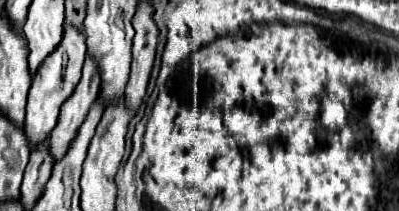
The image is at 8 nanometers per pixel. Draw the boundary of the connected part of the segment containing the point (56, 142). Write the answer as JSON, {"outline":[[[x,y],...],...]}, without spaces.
{"outline":[[[88,55],[84,61],[82,79],[76,85],[74,93],[66,99],[66,103],[62,103],[58,125],[50,133],[50,153],[54,155],[54,159],[60,159],[66,153],[70,139],[74,139],[78,127],[82,125],[82,119],[86,117],[92,101],[98,95],[100,83],[102,77],[98,71],[98,63],[94,63],[94,57]]]}

